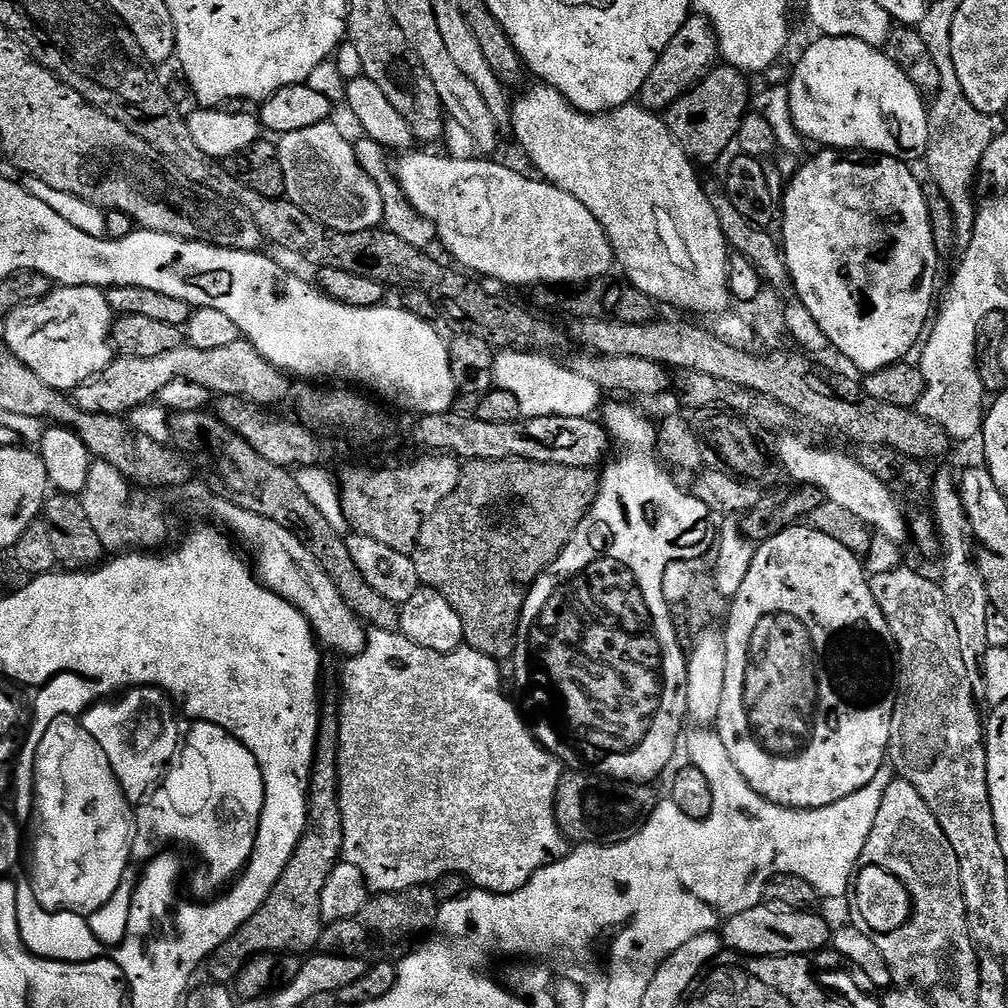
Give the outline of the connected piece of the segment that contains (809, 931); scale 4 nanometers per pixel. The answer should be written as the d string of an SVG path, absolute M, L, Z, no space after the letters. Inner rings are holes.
M761 906L742 910L742 914L734 914L727 917L722 924L722 944L727 951L737 952L739 956L806 956L823 951L829 947L833 929L822 917L811 912L790 912L777 910L772 906Z

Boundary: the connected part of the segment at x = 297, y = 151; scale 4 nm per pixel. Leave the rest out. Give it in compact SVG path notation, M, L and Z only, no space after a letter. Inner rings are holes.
M332 122L309 126L306 130L285 132L279 137L278 147L284 175L284 196L290 202L294 202L294 206L306 210L310 218L322 222L322 226L326 226L332 232L357 232L383 225L382 194L378 194L378 186L374 186L366 170L358 166L353 141L348 141Z

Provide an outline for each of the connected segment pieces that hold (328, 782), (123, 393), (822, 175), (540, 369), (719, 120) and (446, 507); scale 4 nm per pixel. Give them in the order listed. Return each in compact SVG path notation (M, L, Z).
M334 695L322 700L316 753L312 763L312 777L308 786L308 825L286 866L282 878L270 890L266 902L247 922L206 961L207 979L213 984L231 985L244 968L244 963L262 952L291 952L308 954L320 943L322 921L322 886L326 878L341 863L344 850L342 834L342 810L338 786L338 750L340 749L340 713Z
M241 338L234 341L231 346L221 346L219 350L198 350L181 346L168 350L166 354L157 354L155 358L117 355L108 363L106 370L102 370L94 379L82 382L72 389L70 399L78 406L78 410L82 410L86 414L106 414L124 418L136 408L151 405L159 397L162 389L170 386L170 382L179 380L194 382L215 395L217 392L217 397L237 396L240 400L247 400L248 403L257 406L269 406L268 404L276 404L279 400L286 399L288 383L290 383L289 377L285 373L281 372L279 368L275 368L270 362L266 362L266 358L262 358L262 354L258 354L258 350L254 350L254 346L249 340Z
M820 150L817 152L820 153L818 153L817 156L809 162L809 164L804 164L800 169L797 170L796 177L794 177L793 180L789 182L788 189L786 189L784 192L784 204L782 200L782 216L784 212L784 225L782 225L780 228L781 233L779 232L779 235L782 237L782 251L784 254L784 261L788 267L788 273L792 276L792 288L794 289L795 295L798 297L798 299L801 300L801 302L804 303L806 310L810 310L810 314L814 314L814 322L818 322L818 326L822 326L822 334L826 334L829 345L831 345L835 351L837 348L837 350L840 351L841 354L844 355L845 358L848 359L849 362L852 363L858 371L860 371L860 374L877 372L878 370L882 370L891 364L901 363L901 361L907 357L904 355L906 355L907 352L910 351L916 343L916 347L921 343L922 337L925 335L926 329L929 327L930 317L934 312L934 301L938 296L938 288L936 292L936 267L938 267L939 264L942 264L942 257L939 256L936 252L936 247L934 246L934 234L930 234L930 214L928 213L928 207L926 206L926 198L924 197L924 184L921 183L921 181L916 181L915 174L912 173L910 169L908 169L911 167L909 167L905 161L895 160L893 156L877 155L875 158L864 158L868 160L859 160L859 158L856 157L859 155L845 154L840 150Z
M497 351L492 370L495 387L514 394L523 419L550 416L591 417L600 404L600 396L602 397L602 389L590 379L579 377L568 366L555 364L552 358L539 352Z
M717 66L701 84L694 85L668 108L667 126L693 164L712 164L728 147L737 143L739 128L750 112L748 80L749 77L737 68Z
M469 460L463 465L454 494L447 496L436 508L436 513L428 517L428 521L422 526L422 534L418 534L416 551L411 553L411 558L418 570L421 585L438 590L438 594L442 594L442 598L446 598L446 602L450 602L450 606L458 610L464 623L464 644L467 647L486 654L497 662L511 661L515 657L516 627L520 625L520 615L524 609L524 599L528 597L528 590L533 582L560 557L564 549L560 538L560 516L585 516L596 500L597 487L598 476L591 468L571 468L533 460Z

